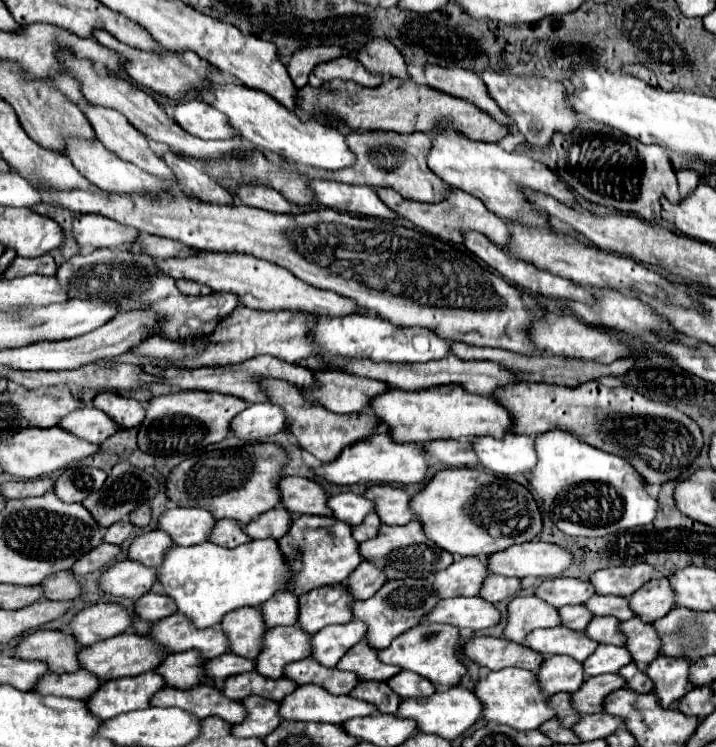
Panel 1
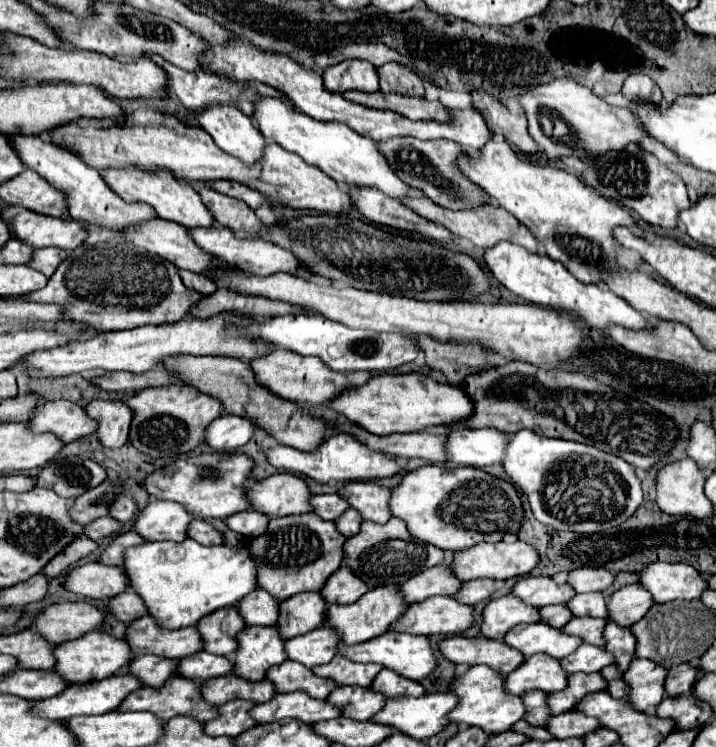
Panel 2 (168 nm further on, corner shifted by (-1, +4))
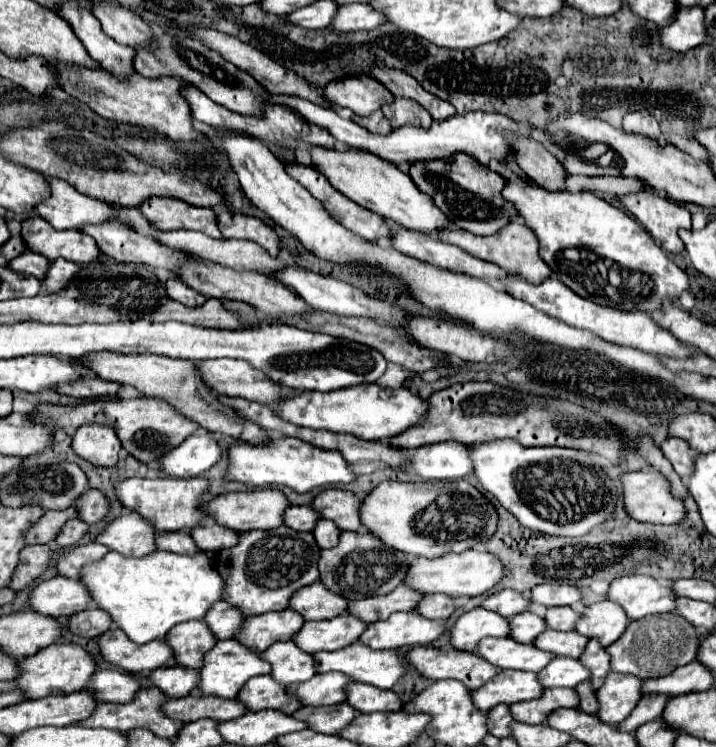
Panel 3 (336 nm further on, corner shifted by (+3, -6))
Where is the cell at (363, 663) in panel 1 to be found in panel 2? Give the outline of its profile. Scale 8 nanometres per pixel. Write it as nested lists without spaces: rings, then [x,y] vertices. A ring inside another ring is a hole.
[[[337,654],[329,664],[313,668],[315,676],[331,678],[337,686],[371,686],[375,674],[381,670],[379,664],[357,664]]]

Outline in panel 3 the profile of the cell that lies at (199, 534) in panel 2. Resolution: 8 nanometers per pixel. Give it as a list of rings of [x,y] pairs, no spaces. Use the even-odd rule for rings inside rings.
[[[161,532],[157,536],[157,546],[161,546],[161,550],[167,550],[167,552],[189,554],[189,556],[201,552],[201,548],[195,544],[189,532]]]

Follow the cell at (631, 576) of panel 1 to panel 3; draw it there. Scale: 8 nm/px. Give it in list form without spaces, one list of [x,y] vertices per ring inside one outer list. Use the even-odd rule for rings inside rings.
[[[551,582],[551,584],[541,584],[541,586],[533,588],[531,600],[535,604],[543,604],[547,608],[571,606],[575,602],[581,602],[581,590],[577,586],[569,586],[565,582]]]

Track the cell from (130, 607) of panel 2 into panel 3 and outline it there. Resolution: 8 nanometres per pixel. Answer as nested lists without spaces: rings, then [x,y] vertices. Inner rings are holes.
[[[87,608],[69,620],[69,628],[85,638],[97,638],[111,628],[111,616],[101,608]]]

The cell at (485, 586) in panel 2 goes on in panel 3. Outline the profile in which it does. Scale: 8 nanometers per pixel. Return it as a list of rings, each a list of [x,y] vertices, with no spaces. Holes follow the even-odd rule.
[[[427,594],[415,610],[425,618],[447,620],[455,612],[455,598],[449,598],[447,594]]]

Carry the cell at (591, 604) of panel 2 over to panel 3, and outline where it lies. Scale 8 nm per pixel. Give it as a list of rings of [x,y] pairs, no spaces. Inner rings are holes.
[[[555,606],[547,610],[545,622],[549,622],[549,628],[553,630],[575,630],[575,624],[579,618],[581,614],[571,606]]]

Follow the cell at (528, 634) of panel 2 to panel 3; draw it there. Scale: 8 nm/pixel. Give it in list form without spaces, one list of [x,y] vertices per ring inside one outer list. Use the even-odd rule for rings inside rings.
[[[485,638],[477,654],[503,670],[513,668],[531,672],[541,672],[555,658],[551,652],[539,650],[533,644],[521,644],[513,638]]]

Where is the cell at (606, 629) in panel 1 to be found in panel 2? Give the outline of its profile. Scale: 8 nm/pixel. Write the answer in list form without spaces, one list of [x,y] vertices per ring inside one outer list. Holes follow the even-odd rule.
[[[591,616],[573,618],[573,620],[569,620],[569,624],[565,624],[565,628],[561,628],[561,632],[571,634],[571,636],[577,634],[587,644],[603,646],[605,644],[605,640],[603,640],[603,628],[605,628],[605,624],[607,624],[607,620],[591,618]]]

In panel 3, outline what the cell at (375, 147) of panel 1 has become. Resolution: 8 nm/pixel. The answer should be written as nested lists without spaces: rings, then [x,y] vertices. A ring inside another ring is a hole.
[[[455,154],[451,160],[411,162],[407,174],[415,182],[415,186],[423,194],[427,194],[435,202],[435,206],[449,218],[453,228],[469,230],[477,236],[489,236],[517,218],[513,206],[505,202],[499,192],[505,186],[505,180],[497,172],[479,164],[469,154]]]

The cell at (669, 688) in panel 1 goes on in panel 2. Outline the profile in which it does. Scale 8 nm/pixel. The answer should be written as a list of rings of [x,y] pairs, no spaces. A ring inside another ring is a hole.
[[[633,658],[629,670],[623,672],[623,680],[629,686],[629,702],[633,702],[639,712],[645,712],[649,706],[657,706],[663,700],[665,674],[667,670],[663,666],[643,658]]]

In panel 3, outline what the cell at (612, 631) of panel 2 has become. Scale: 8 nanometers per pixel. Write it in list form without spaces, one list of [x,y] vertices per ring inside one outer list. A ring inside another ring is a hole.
[[[593,638],[589,642],[589,646],[585,648],[585,654],[581,656],[581,662],[585,662],[585,666],[589,666],[591,670],[591,684],[595,690],[599,690],[607,678],[607,674],[611,672],[611,656],[607,654],[607,650],[599,644],[597,638]]]

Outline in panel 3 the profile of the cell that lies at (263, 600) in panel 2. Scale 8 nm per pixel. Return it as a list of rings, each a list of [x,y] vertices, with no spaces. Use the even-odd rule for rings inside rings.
[[[221,600],[217,602],[217,606],[213,606],[213,610],[209,610],[209,614],[205,616],[207,626],[213,630],[213,634],[219,640],[225,638],[235,638],[235,634],[239,634],[243,630],[247,616],[233,604]]]

